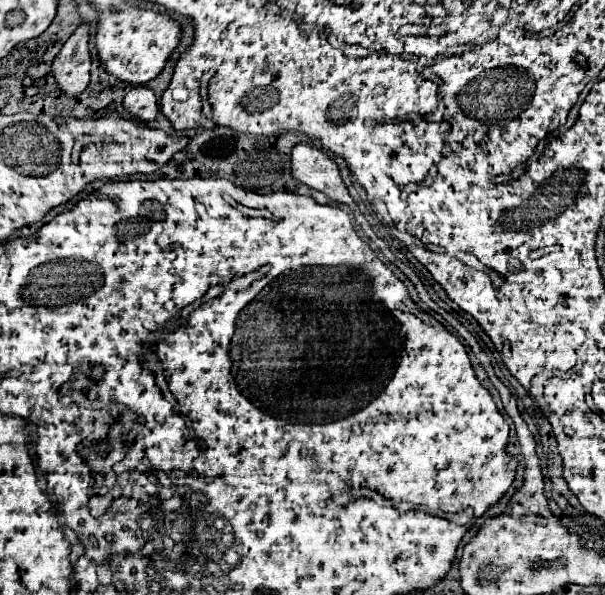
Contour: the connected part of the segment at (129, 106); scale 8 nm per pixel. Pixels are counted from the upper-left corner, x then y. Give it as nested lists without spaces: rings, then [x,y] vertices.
[[[134,87],[125,96],[123,107],[129,113],[142,119],[142,121],[152,121],[158,113],[158,101],[152,89],[148,87]]]

